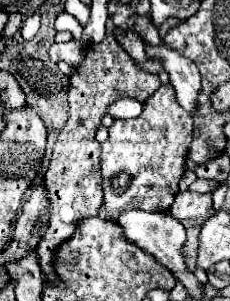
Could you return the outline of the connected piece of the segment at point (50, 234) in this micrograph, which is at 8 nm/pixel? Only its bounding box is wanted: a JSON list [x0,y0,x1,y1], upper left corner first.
[37,20,159,282]

